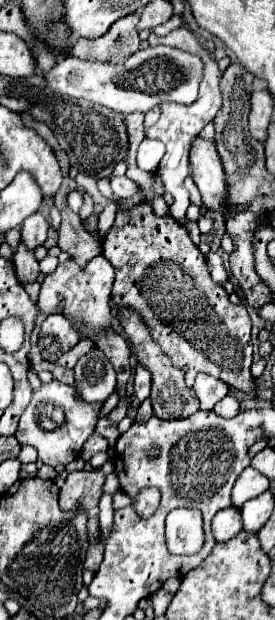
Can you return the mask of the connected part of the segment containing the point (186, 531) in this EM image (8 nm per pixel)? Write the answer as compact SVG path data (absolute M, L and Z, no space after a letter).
M174 509L166 517L166 545L172 553L196 553L202 549L204 529L198 509Z

